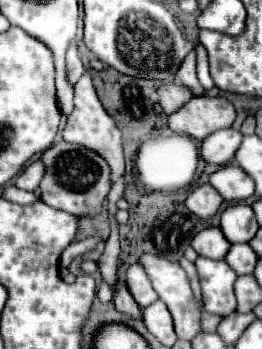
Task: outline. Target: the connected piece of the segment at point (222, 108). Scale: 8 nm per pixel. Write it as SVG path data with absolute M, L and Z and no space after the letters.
M194 97L168 117L170 129L192 139L206 139L218 129L226 129L236 119L232 103L224 97Z

